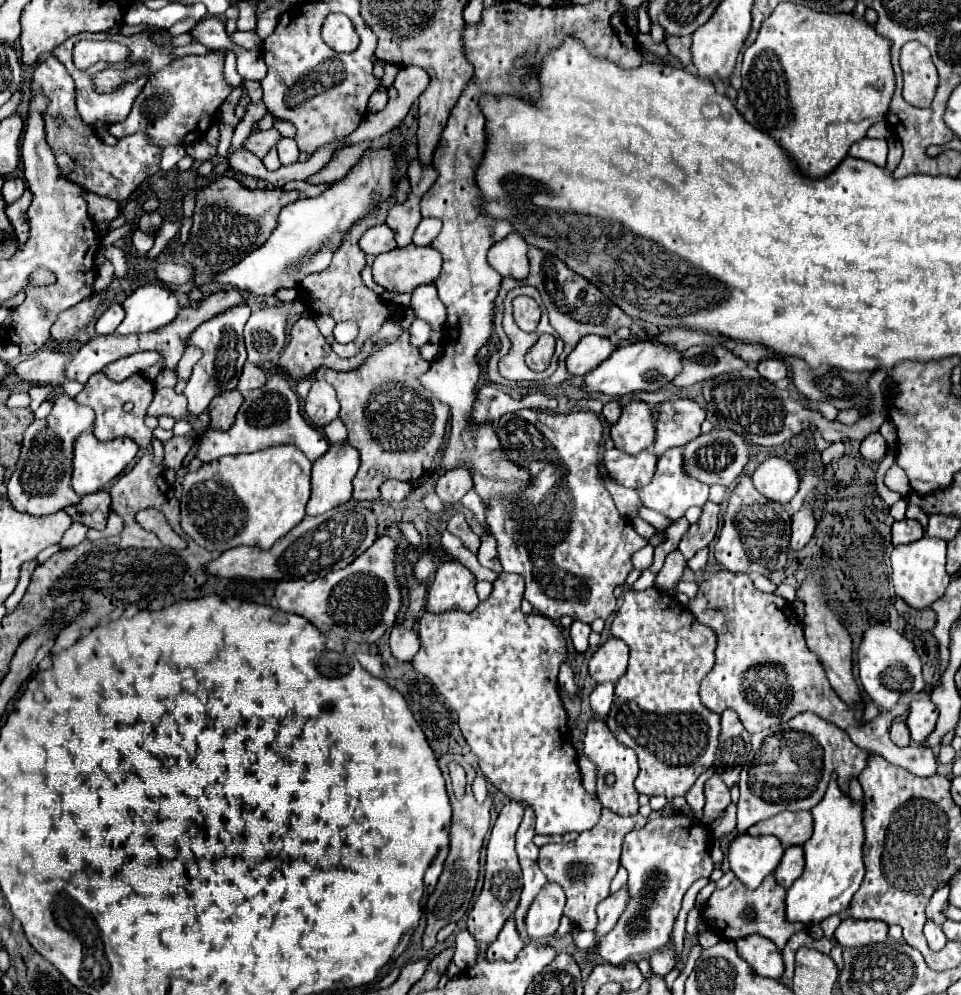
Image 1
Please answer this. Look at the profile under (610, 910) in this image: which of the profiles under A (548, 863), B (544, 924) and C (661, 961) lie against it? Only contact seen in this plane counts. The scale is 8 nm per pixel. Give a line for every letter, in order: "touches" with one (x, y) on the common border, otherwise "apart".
A: touches (596, 912)
B: apart
C: apart

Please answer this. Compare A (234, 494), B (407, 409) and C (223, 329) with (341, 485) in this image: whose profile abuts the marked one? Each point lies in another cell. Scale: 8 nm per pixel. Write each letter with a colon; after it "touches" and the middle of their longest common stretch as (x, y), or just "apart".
A: touches (310, 487)
B: touches (358, 464)
C: apart

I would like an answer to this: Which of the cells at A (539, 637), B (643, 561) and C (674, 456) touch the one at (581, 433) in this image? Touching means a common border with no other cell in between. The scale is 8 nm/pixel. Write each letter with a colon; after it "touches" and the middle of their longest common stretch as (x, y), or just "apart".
A: touches (521, 576)
B: touches (633, 553)
C: apart

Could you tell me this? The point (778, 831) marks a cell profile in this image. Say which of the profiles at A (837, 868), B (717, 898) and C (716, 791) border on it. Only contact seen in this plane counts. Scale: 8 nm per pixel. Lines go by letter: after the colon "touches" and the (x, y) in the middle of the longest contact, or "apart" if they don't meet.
A: touches (812, 827)
B: apart
C: apart

